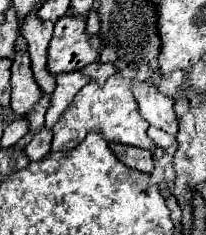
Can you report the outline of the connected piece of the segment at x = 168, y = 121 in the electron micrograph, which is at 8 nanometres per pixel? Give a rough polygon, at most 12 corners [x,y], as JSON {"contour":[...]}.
{"contour":[[134,65],[132,93],[140,115],[176,135],[174,101],[150,81],[150,65]]}

